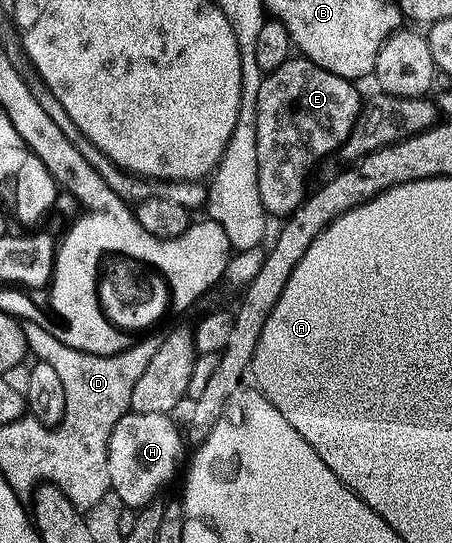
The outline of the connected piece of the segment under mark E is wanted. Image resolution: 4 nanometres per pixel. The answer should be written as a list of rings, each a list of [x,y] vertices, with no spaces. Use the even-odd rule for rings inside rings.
[[[301,56],[291,57],[283,67],[263,79],[257,104],[257,168],[261,200],[267,215],[280,218],[293,215],[308,194],[304,178],[306,168],[316,165],[329,154],[330,157],[337,155],[348,136],[352,136],[352,128],[356,128],[364,105],[364,94],[354,86],[357,85],[351,79],[336,76]]]

